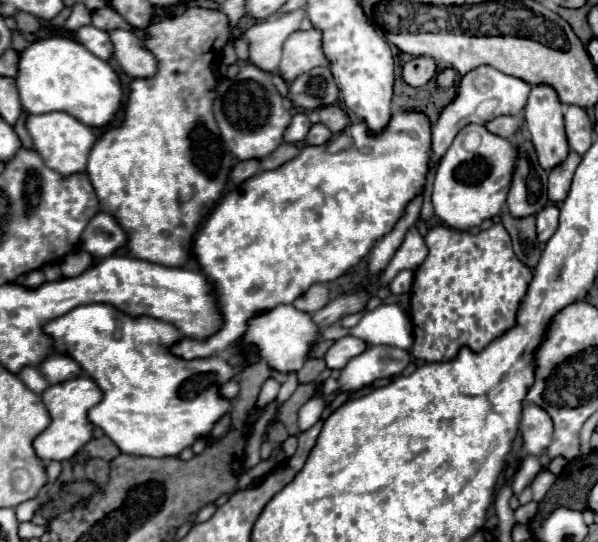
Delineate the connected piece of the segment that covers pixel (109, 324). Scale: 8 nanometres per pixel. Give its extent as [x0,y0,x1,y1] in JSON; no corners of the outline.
[44,305,236,459]

